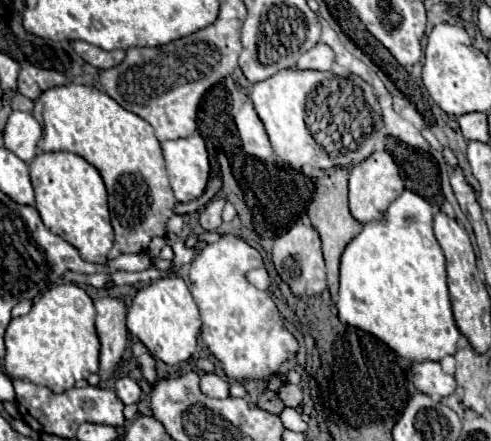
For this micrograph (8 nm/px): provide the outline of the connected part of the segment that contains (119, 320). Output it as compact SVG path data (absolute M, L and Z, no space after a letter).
M104 296L94 302L96 306L96 330L100 336L100 374L104 380L112 378L112 370L120 362L128 348L128 328L126 314L128 306L124 296Z

